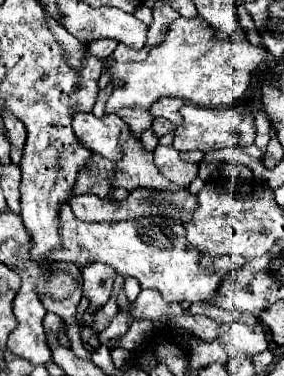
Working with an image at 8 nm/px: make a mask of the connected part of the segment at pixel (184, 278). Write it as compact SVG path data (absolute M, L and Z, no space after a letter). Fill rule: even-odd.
M65 203L59 211L59 233L63 245L59 251L53 251L49 257L53 261L71 261L77 265L103 263L113 267L123 277L135 277L141 283L141 289L157 289L165 301L189 301L201 303L211 299L217 293L219 281L233 267L245 263L243 257L217 257L215 273L207 273L199 267L201 253L187 241L185 227L169 217L149 215L133 221L119 223L89 223L79 221L71 207Z

